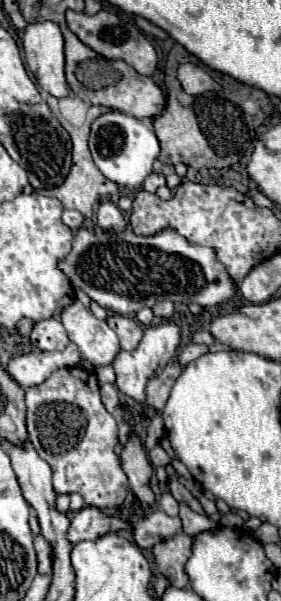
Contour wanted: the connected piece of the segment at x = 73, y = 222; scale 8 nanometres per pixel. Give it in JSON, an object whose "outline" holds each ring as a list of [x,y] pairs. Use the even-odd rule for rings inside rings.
{"outline":[[[66,209],[66,211],[62,213],[62,221],[64,221],[72,231],[76,231],[76,229],[80,229],[80,227],[84,225],[86,217],[84,217],[82,213],[76,213],[76,209]]]}

